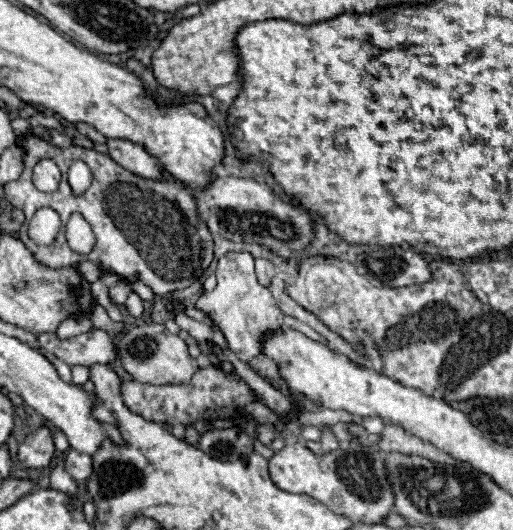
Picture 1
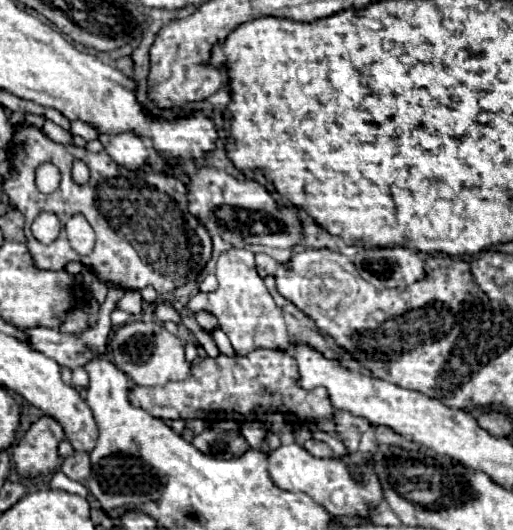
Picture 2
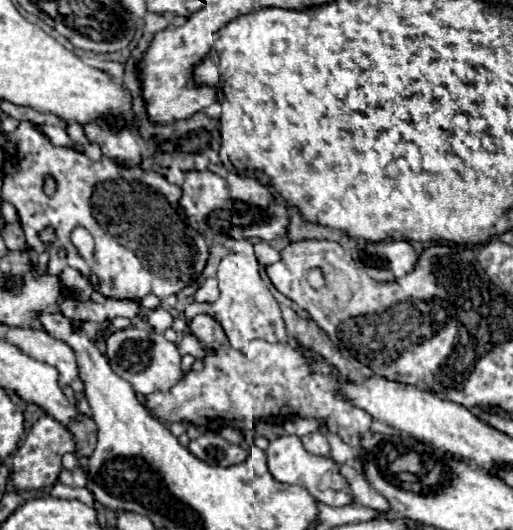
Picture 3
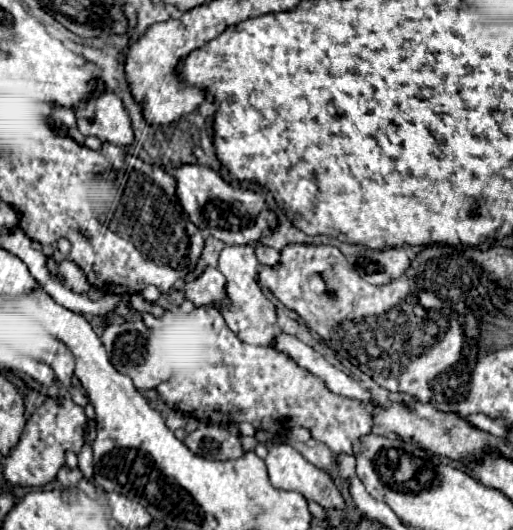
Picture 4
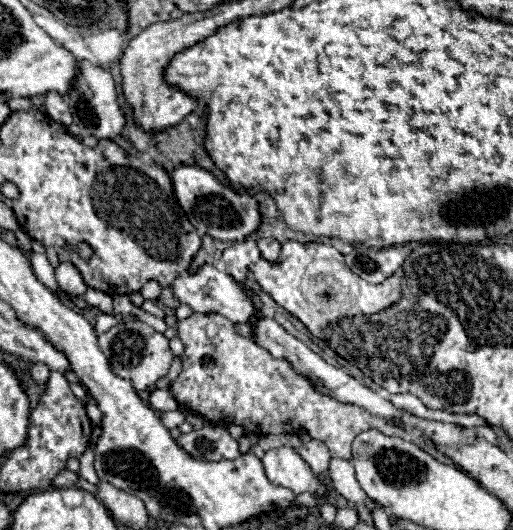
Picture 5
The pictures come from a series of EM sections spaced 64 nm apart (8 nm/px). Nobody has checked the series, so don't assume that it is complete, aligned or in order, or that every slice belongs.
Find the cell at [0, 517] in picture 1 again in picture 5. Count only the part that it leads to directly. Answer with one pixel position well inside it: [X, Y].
[43, 526]

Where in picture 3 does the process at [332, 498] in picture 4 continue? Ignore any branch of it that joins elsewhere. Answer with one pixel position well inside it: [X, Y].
[288, 462]

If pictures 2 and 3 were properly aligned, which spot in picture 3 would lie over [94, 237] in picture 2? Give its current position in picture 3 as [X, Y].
[95, 244]

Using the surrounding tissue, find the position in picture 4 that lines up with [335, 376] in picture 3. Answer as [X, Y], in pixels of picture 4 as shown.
[336, 383]

